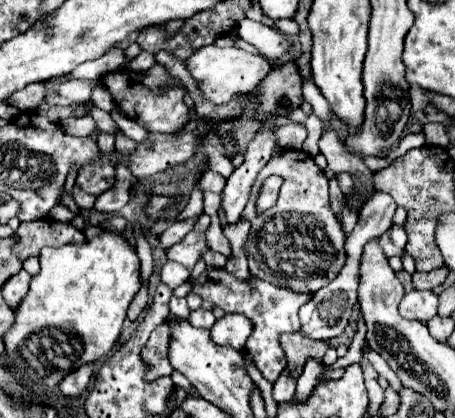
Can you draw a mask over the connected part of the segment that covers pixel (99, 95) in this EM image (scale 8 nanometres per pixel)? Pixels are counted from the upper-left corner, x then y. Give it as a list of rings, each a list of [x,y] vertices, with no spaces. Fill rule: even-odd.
[[[98,86],[98,88],[94,88],[94,90],[92,90],[90,100],[92,100],[98,108],[102,108],[102,110],[106,110],[106,112],[110,112],[110,110],[112,110],[112,98],[110,98],[108,90],[104,90],[102,86]]]

